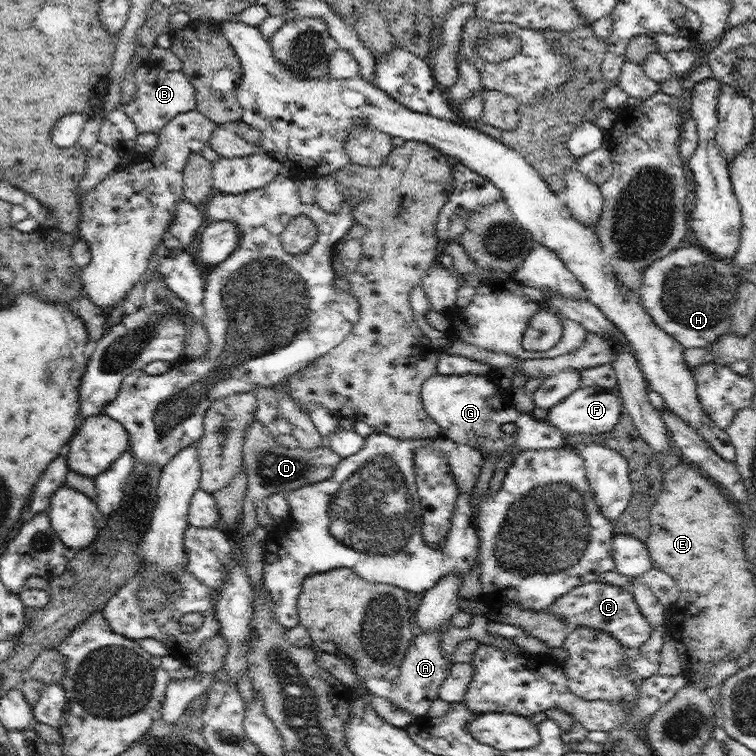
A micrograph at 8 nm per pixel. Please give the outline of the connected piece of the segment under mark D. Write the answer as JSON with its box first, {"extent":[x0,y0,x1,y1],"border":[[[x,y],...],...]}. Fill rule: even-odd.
{"extent":[241,418,342,538],"border":[[[254,418],[250,427],[246,429],[246,437],[242,443],[241,468],[246,470],[246,478],[248,478],[248,491],[246,491],[246,501],[244,501],[241,518],[243,538],[259,525],[256,502],[266,500],[272,494],[285,494],[309,484],[326,481],[332,476],[334,469],[342,459],[332,448],[328,447],[328,443],[316,446],[312,450],[302,450],[299,446],[296,448],[282,446],[276,440],[274,428],[268,427]]]}

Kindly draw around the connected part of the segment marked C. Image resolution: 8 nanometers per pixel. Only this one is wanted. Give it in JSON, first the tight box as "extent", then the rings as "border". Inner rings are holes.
{"extent":[538,581,652,648],"border":[[[592,581],[568,591],[558,598],[548,608],[538,611],[550,611],[564,617],[564,624],[568,627],[582,625],[594,627],[598,631],[606,631],[616,637],[624,648],[636,648],[648,641],[652,634],[652,623],[644,617],[630,587],[620,587],[601,581]]]}

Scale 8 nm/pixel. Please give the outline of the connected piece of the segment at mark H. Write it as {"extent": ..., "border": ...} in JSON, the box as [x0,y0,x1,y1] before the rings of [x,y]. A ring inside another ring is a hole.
{"extent":[641,245,741,348],"border":[[[699,245],[678,247],[661,260],[652,262],[645,270],[642,280],[641,298],[646,313],[653,322],[670,334],[684,348],[706,348],[716,339],[730,332],[732,310],[738,299],[738,286],[741,279],[736,269],[728,261],[708,253]]]}

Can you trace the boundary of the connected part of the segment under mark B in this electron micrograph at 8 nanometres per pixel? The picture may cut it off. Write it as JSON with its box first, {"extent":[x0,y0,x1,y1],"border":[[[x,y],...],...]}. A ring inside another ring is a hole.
{"extent":[121,64,197,134],"border":[[[141,64],[134,69],[134,84],[136,95],[132,101],[122,104],[121,107],[134,122],[139,134],[157,133],[178,114],[197,108],[194,85],[181,70],[168,72],[160,66],[147,67],[146,64]]]}

